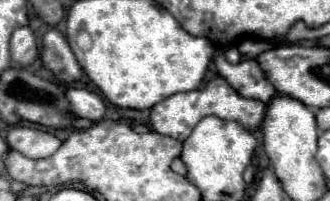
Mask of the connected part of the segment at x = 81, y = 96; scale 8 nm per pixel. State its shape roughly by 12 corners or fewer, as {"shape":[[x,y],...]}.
{"shape":[[73,87],[71,109],[89,121],[103,119],[105,103],[97,93]]}

